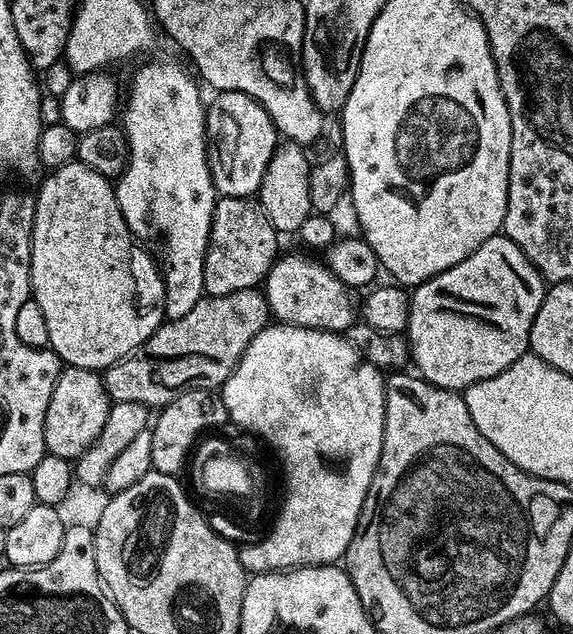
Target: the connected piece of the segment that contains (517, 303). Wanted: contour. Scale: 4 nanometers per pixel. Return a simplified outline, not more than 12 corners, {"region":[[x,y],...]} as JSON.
{"region":[[503,235],[411,290],[419,376],[463,391],[529,352],[546,282]]}

